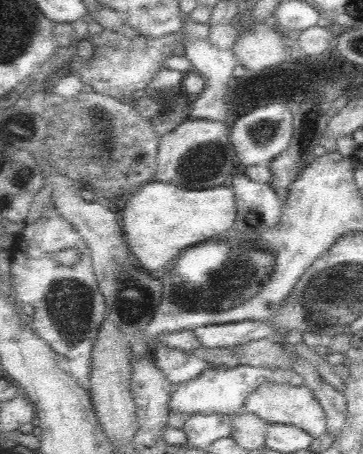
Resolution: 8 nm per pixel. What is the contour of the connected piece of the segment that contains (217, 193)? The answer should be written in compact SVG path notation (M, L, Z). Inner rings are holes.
M150 181L134 191L119 212L125 242L146 271L156 271L168 265L168 261L178 257L186 247L228 231L236 217L237 203L230 187L196 191L160 181Z

